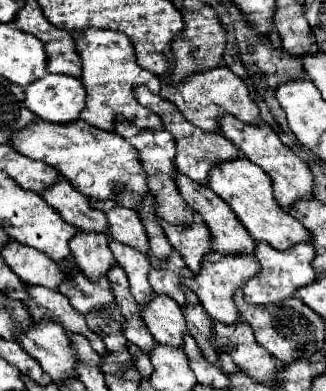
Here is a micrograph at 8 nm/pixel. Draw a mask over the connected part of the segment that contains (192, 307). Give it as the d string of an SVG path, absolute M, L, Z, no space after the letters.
M183 286L185 298L187 298L187 306L185 306L185 318L187 318L187 328L189 334L197 340L201 352L205 354L205 358L219 366L219 354L211 348L211 328L213 328L213 320L207 316L205 308L199 304L199 298L195 296L193 290L189 290L187 286Z

